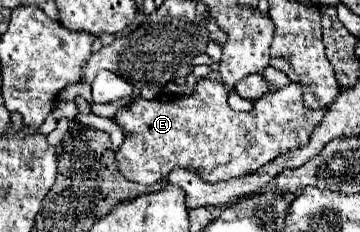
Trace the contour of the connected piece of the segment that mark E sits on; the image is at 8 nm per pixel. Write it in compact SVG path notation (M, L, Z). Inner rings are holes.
M202 78L198 80L198 88L194 96L160 94L154 100L138 98L130 108L120 110L114 116L114 120L124 132L130 132L130 136L124 138L122 148L116 152L116 160L120 164L120 172L130 182L148 184L148 186L160 182L160 178L166 178L176 168L194 168L210 184L218 180L240 178L250 172L256 172L260 166L268 164L280 154L290 152L290 148L298 148L306 144L306 140L310 138L310 132L314 130L314 124L322 120L322 112L324 110L318 110L318 112L308 110L302 104L300 84L288 84L286 88L278 92L262 96L260 100L254 102L252 112L234 112L228 106L228 88L222 82Z

